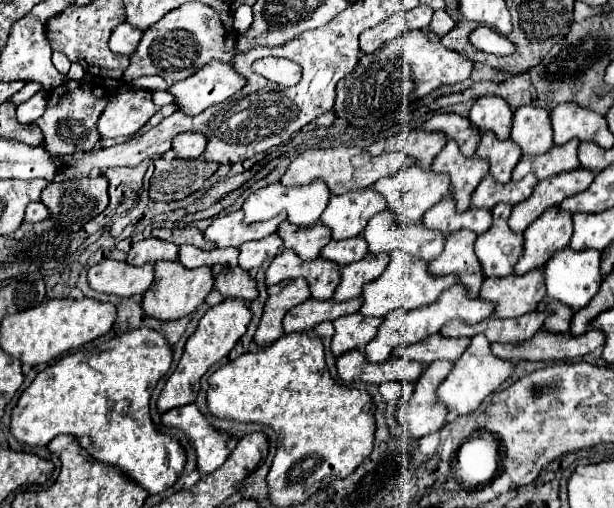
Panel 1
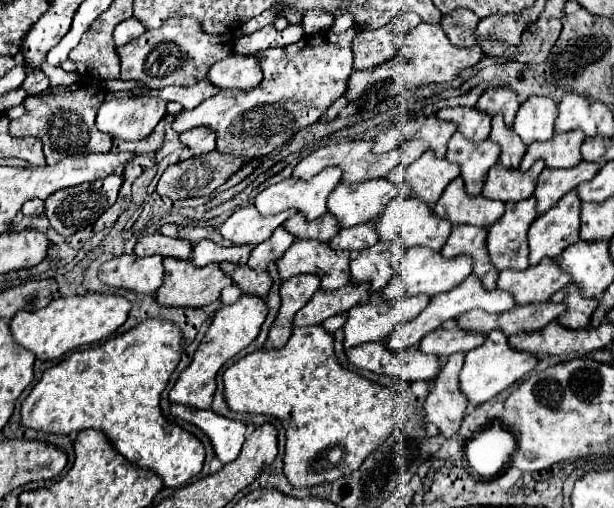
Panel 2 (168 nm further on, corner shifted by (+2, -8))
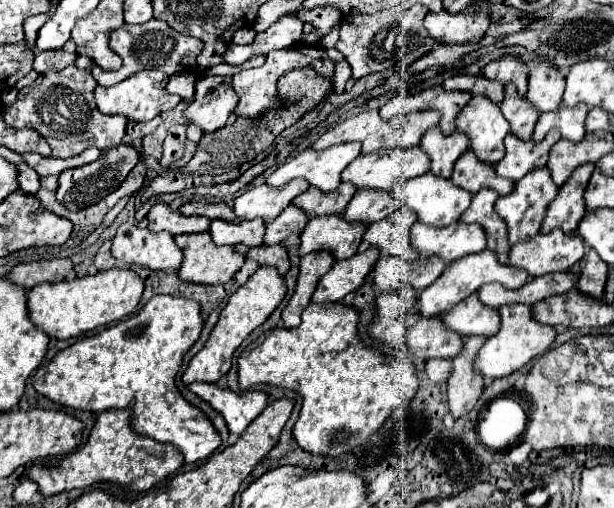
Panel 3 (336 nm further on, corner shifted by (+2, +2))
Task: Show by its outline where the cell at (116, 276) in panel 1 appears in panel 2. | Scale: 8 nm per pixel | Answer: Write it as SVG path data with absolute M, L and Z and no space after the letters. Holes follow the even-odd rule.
M120 255L120 257L114 257L114 259L100 265L98 277L104 285L108 285L112 289L128 289L128 291L134 291L134 293L154 293L160 287L162 277L164 277L162 257L152 255L152 257L140 259L136 255Z

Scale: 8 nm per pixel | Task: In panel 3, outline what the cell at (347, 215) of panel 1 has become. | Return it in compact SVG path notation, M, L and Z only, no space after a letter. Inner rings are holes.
M418 145L410 147L410 149L380 149L380 151L368 153L368 155L360 155L356 161L352 161L344 169L342 181L352 181L356 185L356 189L364 189L364 187L392 189L394 183L398 187L404 181L408 181L410 177L418 177L426 171L430 171L430 157Z

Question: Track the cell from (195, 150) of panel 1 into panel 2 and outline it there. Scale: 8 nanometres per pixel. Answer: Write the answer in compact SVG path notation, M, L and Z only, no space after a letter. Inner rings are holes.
M196 127L192 131L180 133L180 141L194 155L206 155L206 153L214 151L214 147L216 147L216 135L214 135L214 131L212 129L204 129L204 127Z

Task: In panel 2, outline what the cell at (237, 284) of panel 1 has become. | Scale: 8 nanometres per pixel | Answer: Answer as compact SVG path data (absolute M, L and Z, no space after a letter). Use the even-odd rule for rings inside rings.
M246 265L236 267L236 271L232 273L232 283L238 285L242 289L242 293L246 295L254 295L254 297L266 297L272 281L268 277L266 271L254 271L248 269Z

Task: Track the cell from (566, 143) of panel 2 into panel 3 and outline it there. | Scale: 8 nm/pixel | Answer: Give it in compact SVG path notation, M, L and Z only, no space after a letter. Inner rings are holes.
M584 103L574 105L574 107L560 105L558 109L540 115L532 139L542 141L552 127L558 127L562 137L566 137L570 141L582 141L586 135L586 129L584 129L586 115L588 115L588 105L584 105Z

